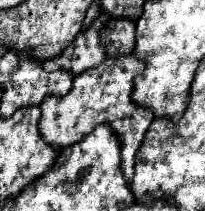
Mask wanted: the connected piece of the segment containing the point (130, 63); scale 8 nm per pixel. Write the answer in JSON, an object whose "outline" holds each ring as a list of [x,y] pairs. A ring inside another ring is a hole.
{"outline":[[[122,56],[122,58],[106,58],[100,66],[86,70],[84,74],[76,76],[72,82],[72,88],[66,96],[60,98],[44,98],[40,104],[42,116],[38,122],[38,130],[44,142],[52,146],[56,152],[60,152],[64,146],[72,146],[80,142],[84,136],[88,136],[98,124],[108,124],[112,132],[118,136],[122,146],[122,172],[126,178],[126,184],[130,186],[134,176],[134,154],[140,148],[140,142],[154,120],[154,114],[150,110],[142,110],[134,106],[132,102],[132,86],[134,76],[144,70],[144,62],[136,60],[134,56]]]}

